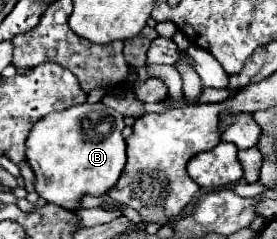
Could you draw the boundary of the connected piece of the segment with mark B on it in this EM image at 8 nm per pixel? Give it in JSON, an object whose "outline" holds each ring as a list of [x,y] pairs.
{"outline":[[[84,103],[42,117],[26,141],[26,161],[36,173],[36,191],[48,203],[64,209],[80,209],[82,195],[104,195],[126,165],[126,141],[122,137],[124,115],[110,115],[104,103]]]}

